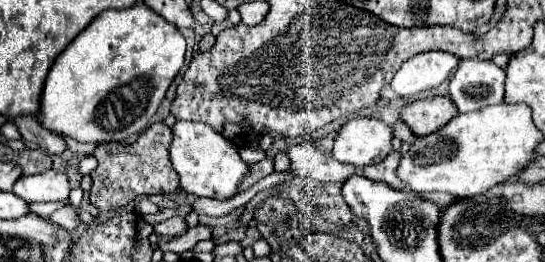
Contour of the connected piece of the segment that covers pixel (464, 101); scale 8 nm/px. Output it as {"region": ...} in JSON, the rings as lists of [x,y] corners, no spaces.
{"region":[[[461,60],[449,84],[449,94],[459,112],[499,104],[505,96],[505,70],[491,60]]]}

